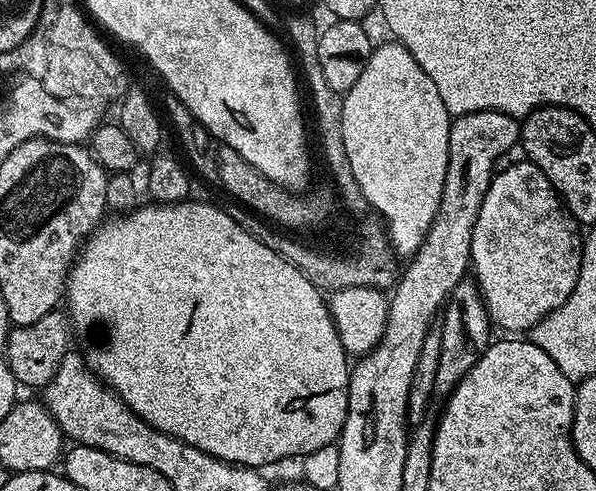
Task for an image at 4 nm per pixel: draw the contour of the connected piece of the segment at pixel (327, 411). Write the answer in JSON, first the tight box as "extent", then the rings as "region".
{"extent":[64,202,352,469],"region":[[[194,202],[135,206],[125,213],[110,217],[114,219],[107,218],[99,223],[81,244],[70,274],[66,276],[64,307],[66,303],[68,318],[77,330],[79,327],[82,331],[91,331],[102,342],[96,344],[90,352],[85,352],[84,358],[91,371],[115,395],[120,396],[124,405],[132,409],[132,413],[139,415],[148,425],[160,429],[160,433],[168,433],[220,461],[234,463],[237,467],[266,469],[269,463],[278,463],[293,455],[301,457],[316,449],[324,449],[324,445],[337,444],[348,413],[352,363],[336,333],[336,325],[330,316],[323,292],[315,288],[289,260],[268,249],[268,245],[251,235],[245,226],[241,227],[228,212],[210,203]]]}

